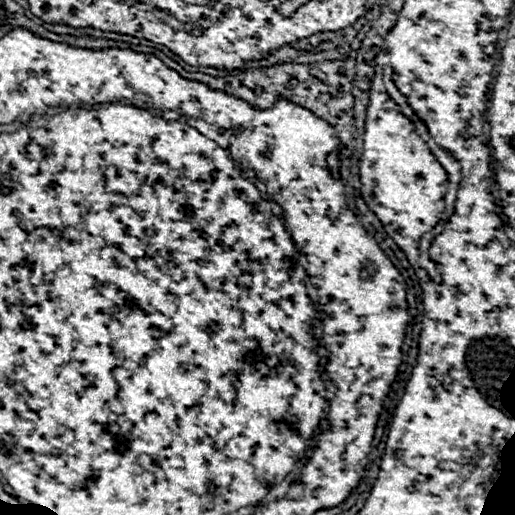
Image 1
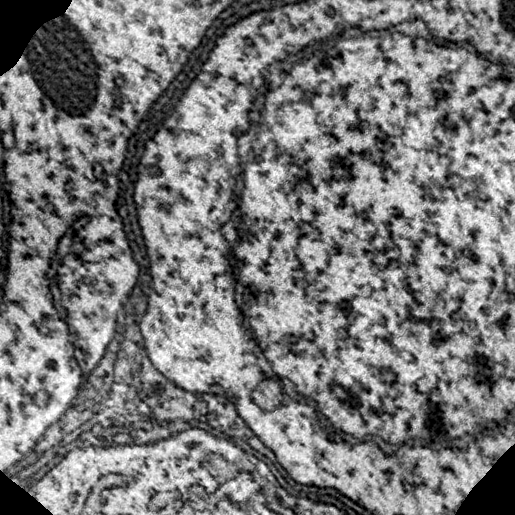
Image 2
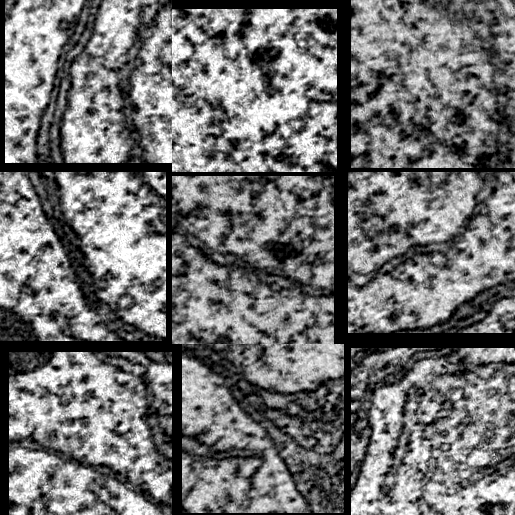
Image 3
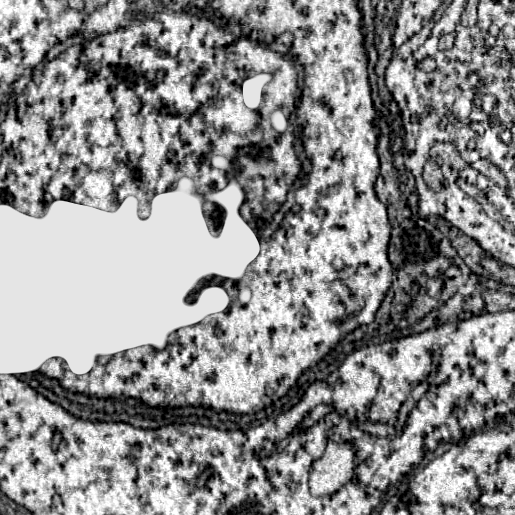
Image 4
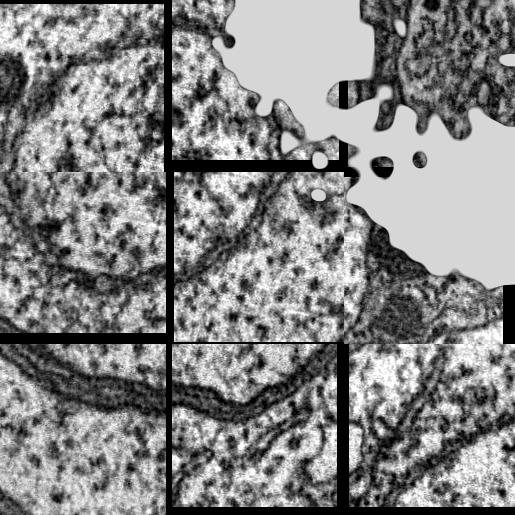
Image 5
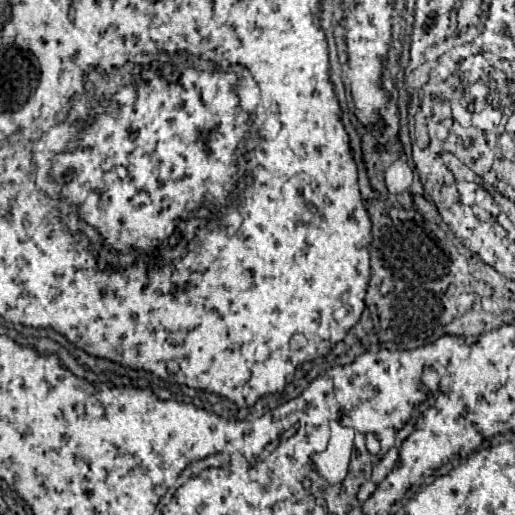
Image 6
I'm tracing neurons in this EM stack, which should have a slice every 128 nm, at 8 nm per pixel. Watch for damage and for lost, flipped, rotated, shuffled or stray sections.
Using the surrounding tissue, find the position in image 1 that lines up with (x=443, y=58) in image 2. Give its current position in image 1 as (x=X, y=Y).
(x=146, y=506)

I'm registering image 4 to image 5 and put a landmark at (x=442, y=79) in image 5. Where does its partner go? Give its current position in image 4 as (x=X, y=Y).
(x=438, y=85)

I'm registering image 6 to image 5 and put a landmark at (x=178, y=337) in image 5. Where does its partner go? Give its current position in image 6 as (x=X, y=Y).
(x=177, y=338)

